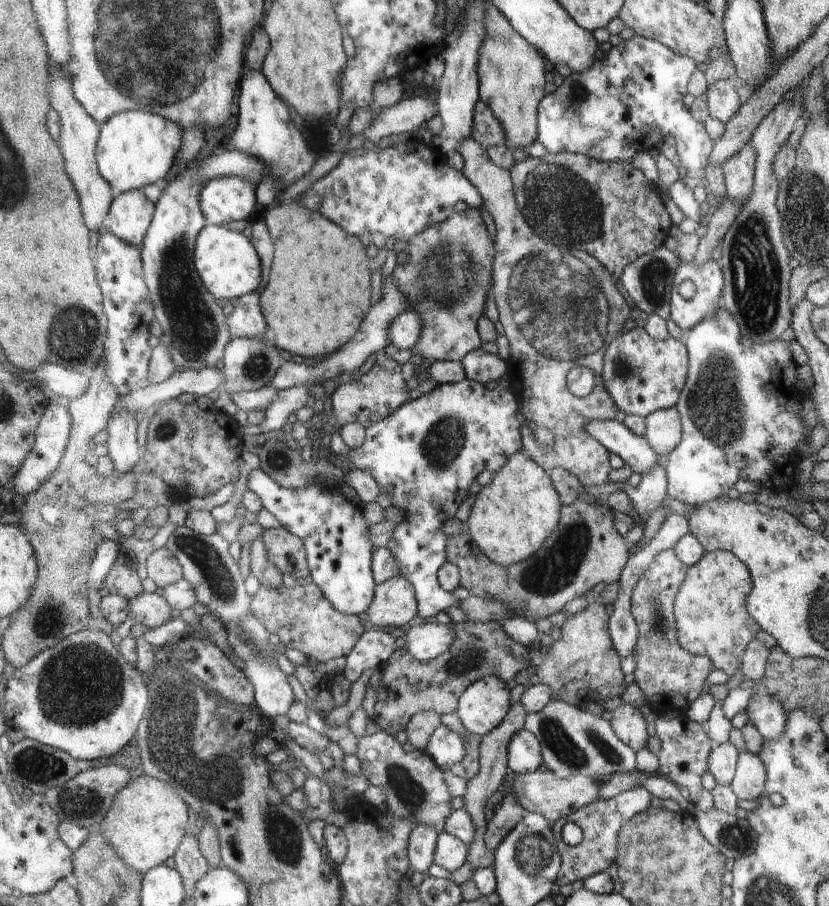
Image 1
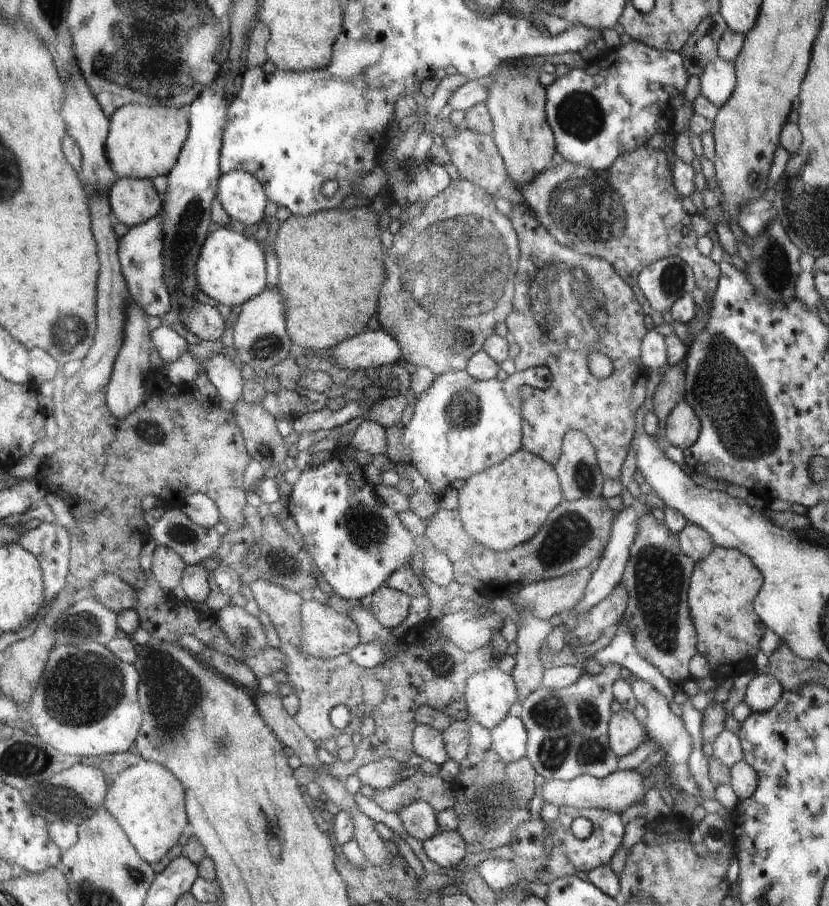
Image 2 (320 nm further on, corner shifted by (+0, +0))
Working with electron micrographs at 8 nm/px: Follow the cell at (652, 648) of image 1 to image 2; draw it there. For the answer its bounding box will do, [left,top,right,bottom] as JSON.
[621,511,697,682]

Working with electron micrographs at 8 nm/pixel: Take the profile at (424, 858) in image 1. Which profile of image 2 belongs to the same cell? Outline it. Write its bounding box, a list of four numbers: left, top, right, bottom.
[397,801,439,840]

